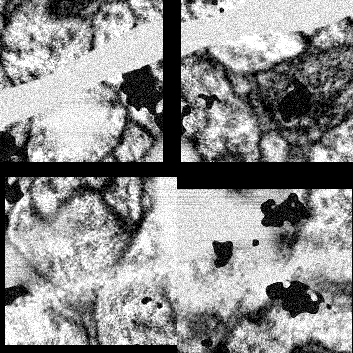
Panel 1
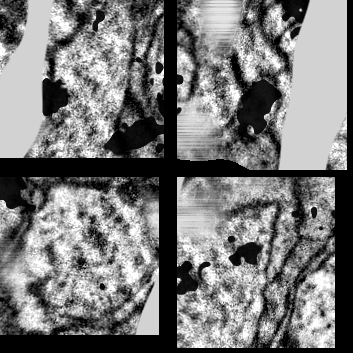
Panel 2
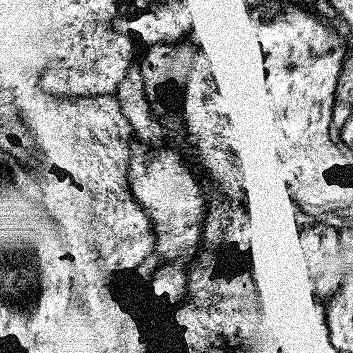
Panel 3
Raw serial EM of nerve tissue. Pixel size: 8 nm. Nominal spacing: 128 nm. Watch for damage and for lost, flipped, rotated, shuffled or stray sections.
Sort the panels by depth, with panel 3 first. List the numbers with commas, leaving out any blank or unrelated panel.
3, 2, 1

